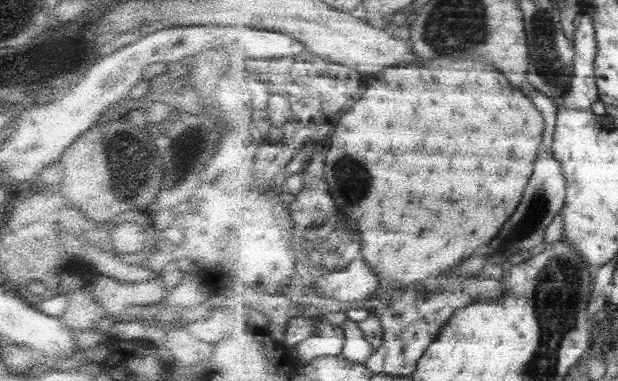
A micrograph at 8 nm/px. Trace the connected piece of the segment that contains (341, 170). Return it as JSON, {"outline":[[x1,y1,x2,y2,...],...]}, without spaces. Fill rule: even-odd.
{"outline":[[440,58,430,66,418,66,418,64,424,62,398,66,376,76,377,80,368,86,362,100,358,100,356,106,342,118,344,122,340,130,332,136,334,146,327,151,324,167,324,175,330,184,330,190,334,190,333,194,334,198,338,198,338,206,342,206,341,214,354,220,358,226,358,234,362,234,362,260,370,262,370,266,382,278,382,283,388,285,410,286,423,280,435,280,438,276,446,274,448,270,454,270,464,260,468,260,478,248,490,244,500,234,504,224,512,218,512,214,518,210,526,194,528,182,534,174,534,164,538,160,540,144,544,142,544,130,546,130,544,114,534,106,534,102,524,92,514,88,510,80,494,66,476,60,452,60,452,58]]}

